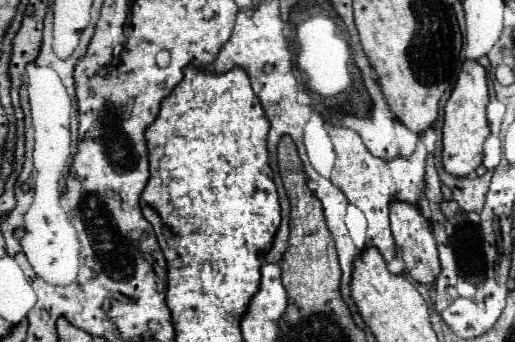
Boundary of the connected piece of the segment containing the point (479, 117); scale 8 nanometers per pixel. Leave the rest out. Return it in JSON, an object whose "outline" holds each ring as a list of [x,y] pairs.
{"outline":[[[464,61],[456,87],[444,107],[442,165],[446,173],[454,177],[468,177],[472,171],[476,171],[482,165],[482,147],[486,137],[490,135],[488,121],[486,121],[486,105],[488,105],[486,71],[476,61]]]}

